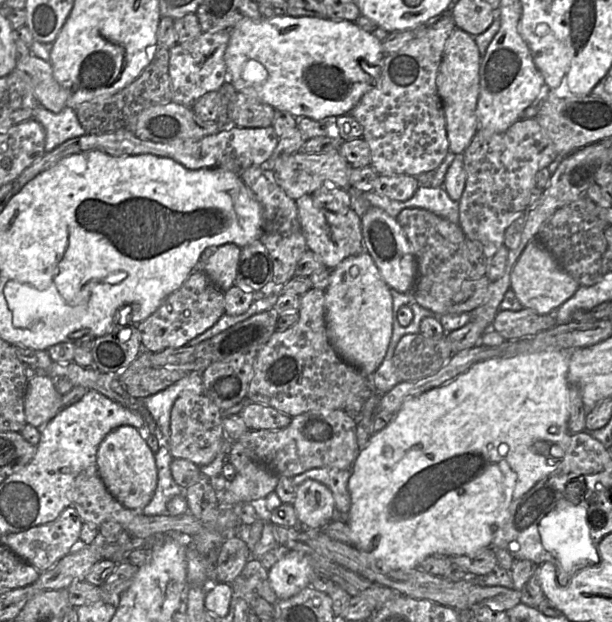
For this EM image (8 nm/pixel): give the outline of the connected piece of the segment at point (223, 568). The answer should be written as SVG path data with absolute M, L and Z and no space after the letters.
M239 536L228 538L218 557L216 583L231 584L241 574L251 556L249 547Z

